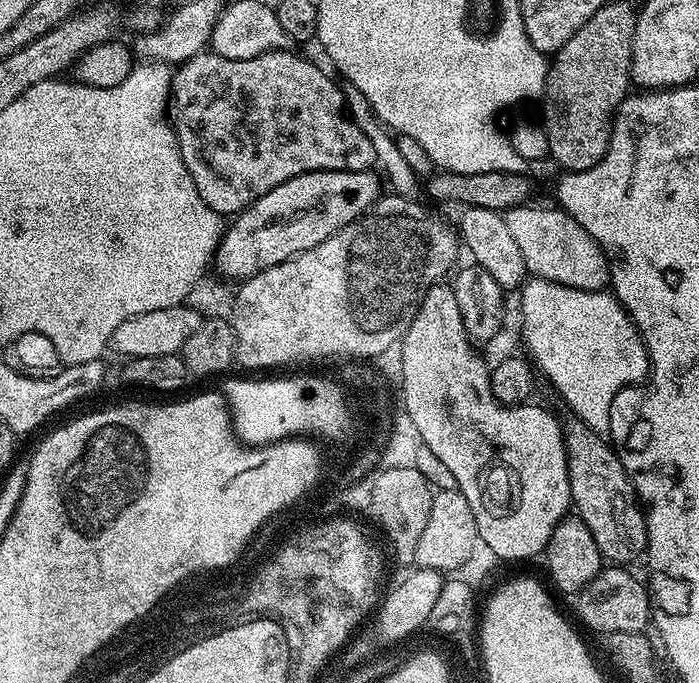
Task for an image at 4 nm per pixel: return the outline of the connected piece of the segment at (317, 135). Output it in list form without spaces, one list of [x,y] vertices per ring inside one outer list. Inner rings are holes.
[[[203,51],[197,56],[191,56],[189,60],[185,60],[172,73],[172,92],[168,95],[166,115],[171,123],[172,131],[176,133],[182,162],[186,162],[186,170],[190,170],[190,178],[194,178],[194,186],[198,186],[198,194],[202,194],[202,202],[206,202],[206,206],[210,206],[211,212],[217,213],[221,217],[235,217],[245,208],[249,208],[255,200],[262,198],[262,194],[270,194],[270,190],[274,190],[274,186],[282,186],[282,182],[290,182],[290,178],[294,178],[298,174],[306,174],[307,172],[366,172],[376,163],[370,138],[362,134],[358,126],[349,119],[341,85],[339,83],[336,85],[314,61],[307,60],[306,57],[299,56],[298,53],[292,51],[263,52],[258,54],[258,58],[246,58],[245,60],[222,58]]]

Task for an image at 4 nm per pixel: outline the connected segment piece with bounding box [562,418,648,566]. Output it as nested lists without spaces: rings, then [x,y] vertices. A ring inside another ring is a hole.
[[[568,418],[568,421],[565,419],[562,427],[564,443],[568,450],[568,477],[575,515],[580,517],[586,530],[594,534],[594,542],[598,542],[598,550],[605,561],[616,566],[631,565],[631,560],[636,560],[639,556],[641,559],[648,550],[648,521],[638,503],[638,493],[632,486],[632,480],[622,466],[615,447],[605,437],[590,430],[590,426],[586,426],[581,420],[575,418]]]

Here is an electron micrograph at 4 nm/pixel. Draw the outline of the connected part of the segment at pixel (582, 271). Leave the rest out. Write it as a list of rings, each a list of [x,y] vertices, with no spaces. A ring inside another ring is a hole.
[[[521,206],[511,209],[507,217],[511,237],[522,250],[525,266],[532,276],[541,276],[543,280],[558,282],[578,290],[603,292],[609,287],[608,257],[604,255],[600,244],[584,227],[559,207],[528,208]]]

